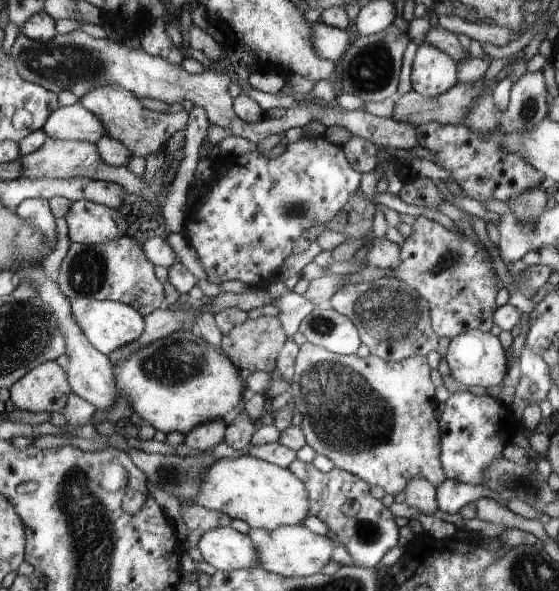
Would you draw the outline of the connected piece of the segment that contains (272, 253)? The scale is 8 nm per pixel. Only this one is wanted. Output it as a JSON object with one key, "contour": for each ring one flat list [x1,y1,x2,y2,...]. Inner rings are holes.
{"contour":[[324,135,312,140,302,137,294,143,287,142,285,151,275,159,267,159,264,153,260,155,258,152,246,152,244,155,230,154,228,156,223,156,216,152,208,159,208,162,214,171,210,182,210,189,205,196,202,196,204,204,200,207,200,210,198,210,197,207,192,211,189,210,184,234,189,244,196,249,198,263,204,267,210,283,221,284,222,282,230,282,230,279,236,279,240,285,244,285,244,287,249,289,266,289,264,281,268,281,270,275,274,275,274,271,276,271,276,269,284,263,284,259,292,253,292,243,302,235,302,231,306,231,306,229,312,227,312,225,320,223,327,224,332,217,342,209,342,206,350,199,350,196,359,188,360,178,362,177,362,174,352,169,341,146,328,142]]}

